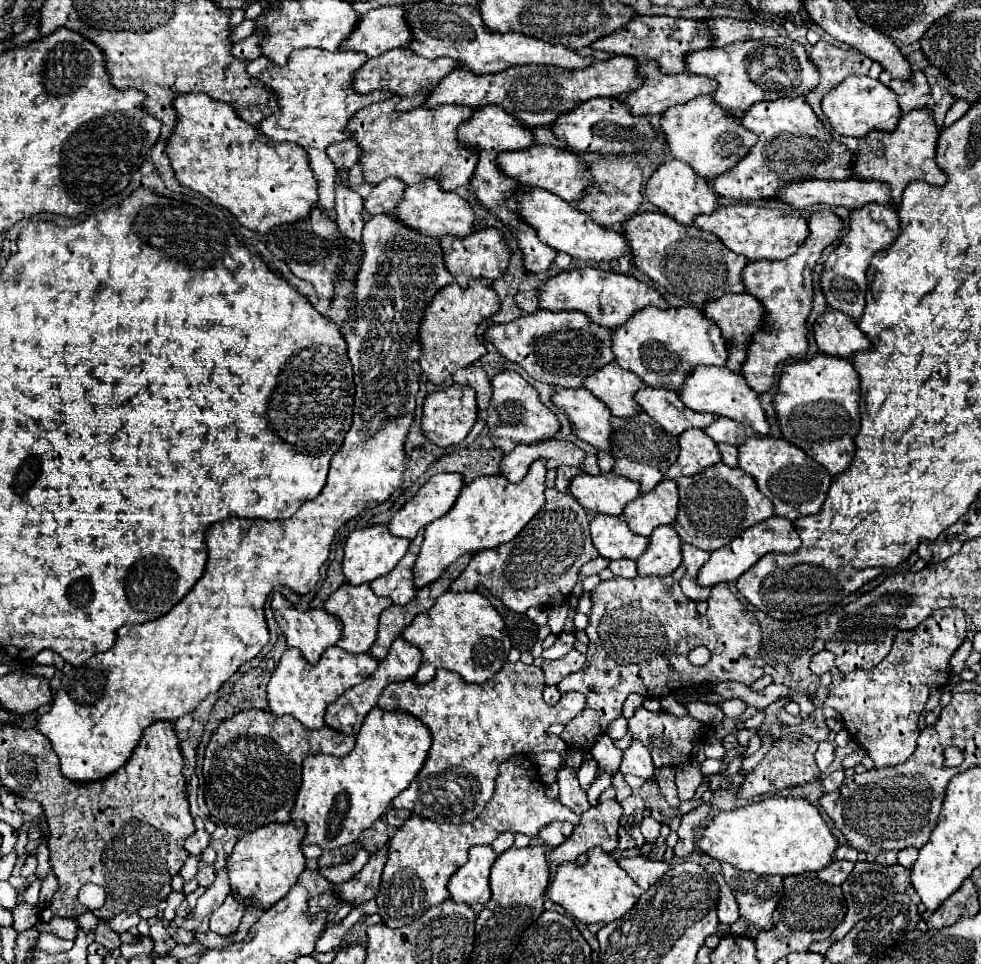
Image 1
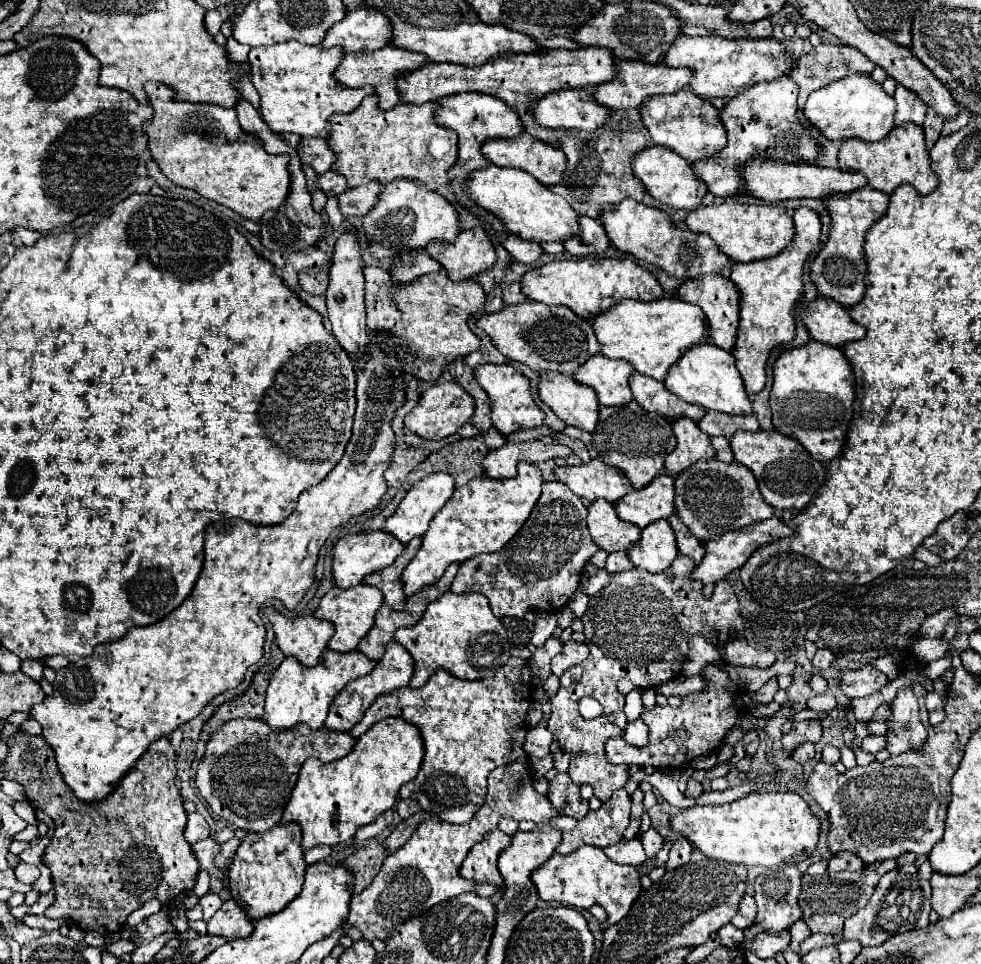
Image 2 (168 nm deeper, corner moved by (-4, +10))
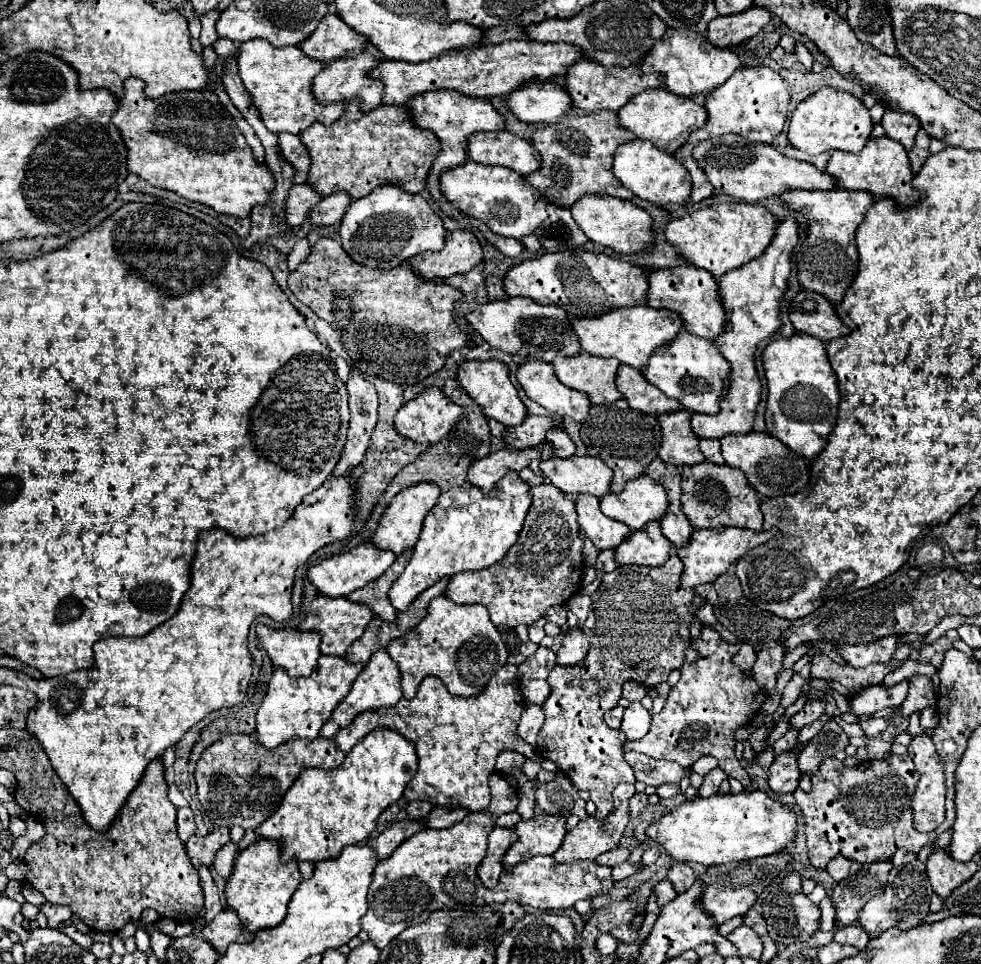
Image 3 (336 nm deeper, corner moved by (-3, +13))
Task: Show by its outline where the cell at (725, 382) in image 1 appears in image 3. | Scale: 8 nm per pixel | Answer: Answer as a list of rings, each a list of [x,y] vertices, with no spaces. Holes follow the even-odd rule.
[[[687,330],[679,332],[679,340],[675,340],[675,344],[667,348],[667,352],[651,356],[651,364],[647,364],[647,368],[643,370],[643,376],[665,396],[679,400],[689,412],[701,414],[715,414],[721,410],[721,400],[729,390],[725,378],[727,374],[731,374],[731,366],[721,356],[717,346],[705,338],[693,336]]]

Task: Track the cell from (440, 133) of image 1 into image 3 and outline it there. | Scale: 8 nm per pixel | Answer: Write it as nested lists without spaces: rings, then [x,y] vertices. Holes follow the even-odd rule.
[[[351,98],[339,120],[329,126],[315,122],[301,134],[311,154],[309,180],[323,196],[347,190],[353,200],[371,194],[373,188],[383,184],[399,184],[411,194],[423,192],[441,142],[435,134],[431,136],[431,132],[413,124],[407,106],[381,104],[371,112],[359,112],[359,102],[359,98]]]

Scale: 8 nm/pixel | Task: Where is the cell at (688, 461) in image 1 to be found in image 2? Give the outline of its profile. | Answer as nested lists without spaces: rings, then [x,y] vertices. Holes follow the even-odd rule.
[[[686,417],[670,421],[672,431],[676,435],[676,449],[666,457],[666,471],[674,477],[680,471],[688,469],[696,461],[706,461],[716,455],[710,447],[710,437],[704,435],[698,425]]]

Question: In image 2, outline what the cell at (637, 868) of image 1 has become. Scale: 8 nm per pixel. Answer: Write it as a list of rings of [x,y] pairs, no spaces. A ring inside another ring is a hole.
[[[622,839],[620,843],[604,849],[604,853],[610,861],[622,863],[622,865],[638,865],[638,863],[646,861],[642,843],[638,839]]]

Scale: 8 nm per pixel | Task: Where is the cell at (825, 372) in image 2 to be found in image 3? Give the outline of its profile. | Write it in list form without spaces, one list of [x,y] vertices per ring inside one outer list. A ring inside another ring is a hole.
[[[799,334],[787,340],[773,340],[763,350],[763,368],[769,388],[765,410],[767,432],[801,456],[819,456],[827,446],[827,438],[835,428],[839,412],[837,376],[827,360],[825,344]]]

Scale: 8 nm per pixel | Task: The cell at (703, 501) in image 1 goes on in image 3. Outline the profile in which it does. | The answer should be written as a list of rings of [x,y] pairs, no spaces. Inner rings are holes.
[[[701,462],[695,466],[683,466],[681,472],[681,510],[693,528],[721,528],[721,526],[739,526],[749,530],[761,530],[763,512],[761,512],[761,496],[755,488],[749,486],[747,478],[739,468],[731,468],[727,464],[711,464]]]

